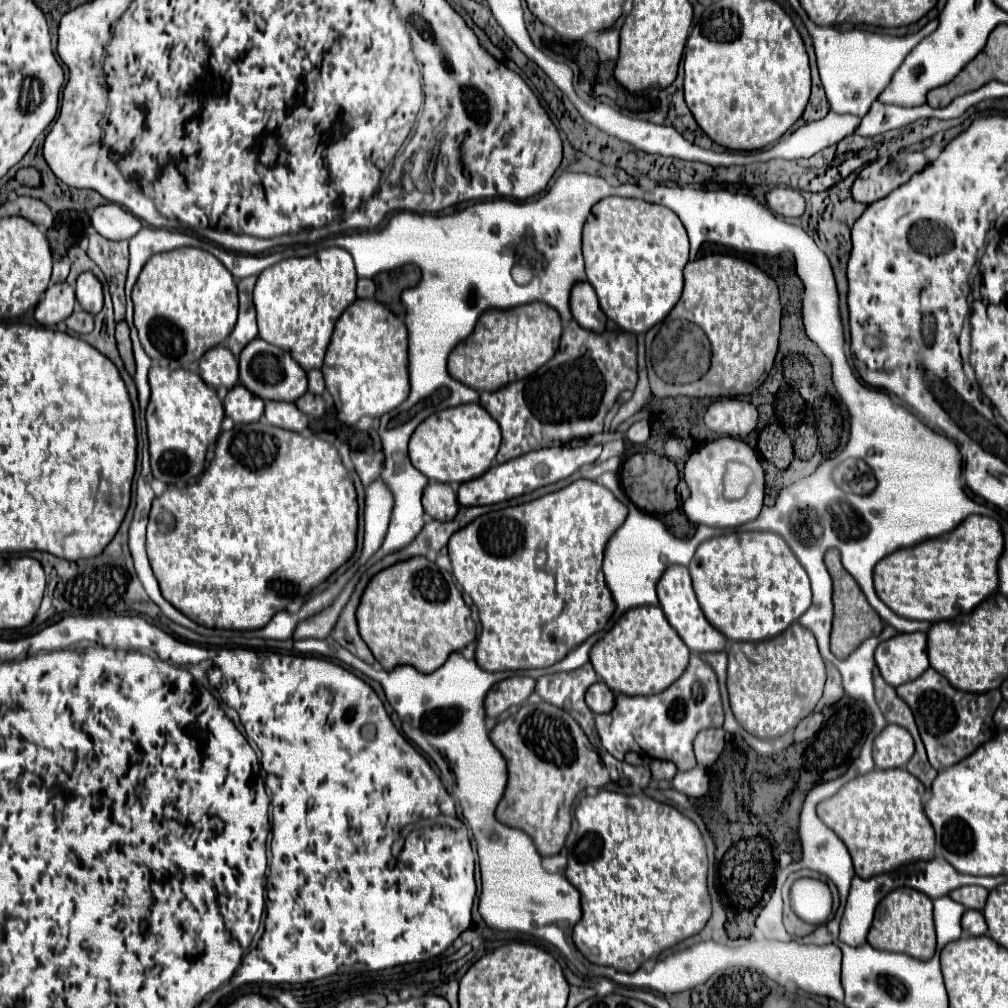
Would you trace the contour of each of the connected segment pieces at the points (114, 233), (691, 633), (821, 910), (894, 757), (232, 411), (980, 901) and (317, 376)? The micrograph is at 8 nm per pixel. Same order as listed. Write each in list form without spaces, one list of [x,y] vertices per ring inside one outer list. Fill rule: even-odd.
[[[118,204],[98,206],[90,218],[96,232],[108,240],[130,240],[142,228],[140,220]]]
[[[674,564],[674,566],[666,568],[662,578],[658,580],[656,590],[658,590],[660,608],[664,610],[670,626],[680,634],[680,638],[684,640],[684,644],[692,652],[718,652],[718,650],[724,650],[726,638],[712,624],[708,624],[708,620],[704,618],[704,614],[702,614],[702,610],[698,606],[698,600],[694,596],[690,572],[688,572],[686,566]]]
[[[798,878],[790,888],[790,904],[798,918],[810,924],[820,924],[830,916],[832,896],[824,882],[814,878]]]
[[[888,724],[872,744],[876,768],[900,768],[914,754],[914,740],[910,732],[898,724]]]
[[[236,384],[224,398],[224,412],[234,420],[234,424],[258,422],[264,414],[264,402],[252,392],[246,392],[242,384]]]
[[[962,886],[956,888],[954,892],[948,894],[954,902],[960,902],[964,908],[974,908],[974,910],[982,910],[988,898],[988,890],[982,886]]]
[[[310,370],[308,372],[308,390],[314,394],[324,394],[324,380],[320,370]]]

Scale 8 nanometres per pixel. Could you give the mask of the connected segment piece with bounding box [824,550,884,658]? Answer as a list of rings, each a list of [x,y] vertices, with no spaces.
[[[828,550],[824,556],[826,568],[832,576],[834,582],[834,622],[832,622],[832,654],[836,658],[846,658],[850,652],[854,652],[866,638],[870,636],[878,636],[882,632],[882,620],[880,616],[872,610],[872,606],[866,602],[862,590],[858,588],[858,584],[854,582],[854,578],[844,570],[842,562],[840,562],[840,552],[838,550]]]

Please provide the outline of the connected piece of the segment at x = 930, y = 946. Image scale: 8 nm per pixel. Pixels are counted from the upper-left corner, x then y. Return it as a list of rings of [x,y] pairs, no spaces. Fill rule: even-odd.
[[[896,888],[882,902],[880,920],[872,922],[868,932],[868,944],[878,950],[902,952],[918,960],[928,960],[936,952],[936,932],[932,922],[932,900],[912,888]]]

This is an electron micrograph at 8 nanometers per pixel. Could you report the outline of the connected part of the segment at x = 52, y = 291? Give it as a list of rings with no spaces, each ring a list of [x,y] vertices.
[[[66,282],[54,284],[46,290],[44,298],[38,302],[38,306],[34,310],[34,318],[42,326],[54,326],[72,314],[74,304],[76,304],[74,288],[68,286]]]

